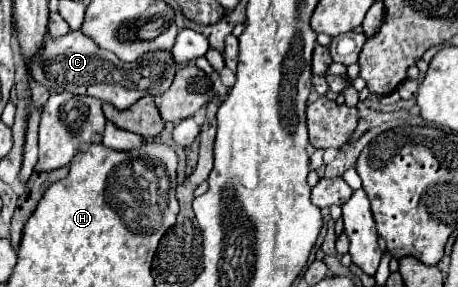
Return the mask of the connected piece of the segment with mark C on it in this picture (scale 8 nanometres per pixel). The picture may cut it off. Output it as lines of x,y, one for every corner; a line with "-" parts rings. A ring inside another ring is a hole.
68,32
62,38
52,40
50,36
44,42
42,54
30,66
32,78
46,86
52,94
66,90
72,94
86,94
100,98
102,102
114,104
118,110
130,108
136,100
144,96
160,96
172,84
174,74
178,72
178,62
172,58
170,50
152,50
146,56
140,56
136,62
122,62
110,50
100,50
92,38
84,32

